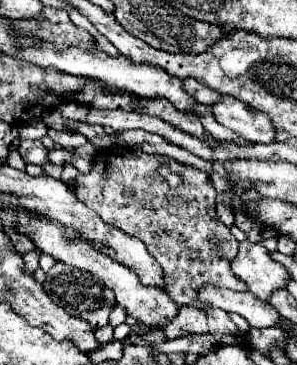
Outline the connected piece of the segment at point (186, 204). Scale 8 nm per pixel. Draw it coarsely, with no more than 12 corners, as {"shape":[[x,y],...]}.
{"shape":[[103,148],[75,196],[161,264],[177,306],[205,284],[245,292],[239,242],[209,176]]}

